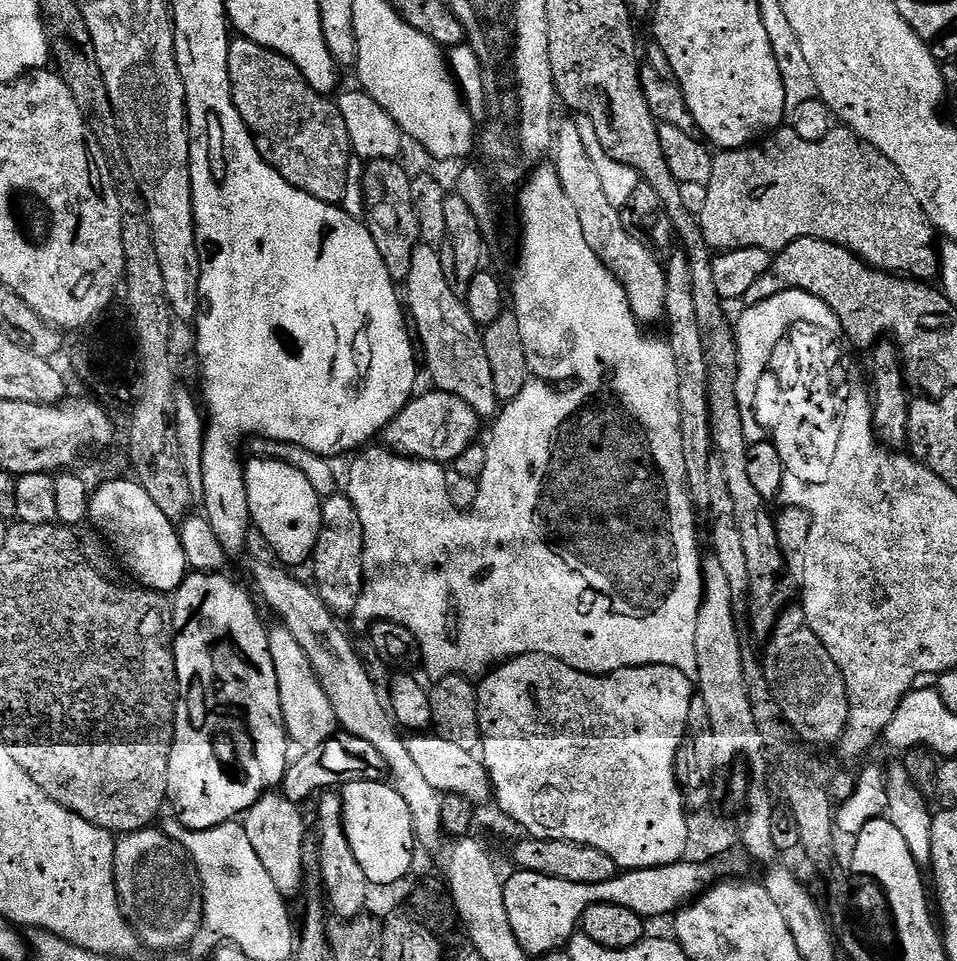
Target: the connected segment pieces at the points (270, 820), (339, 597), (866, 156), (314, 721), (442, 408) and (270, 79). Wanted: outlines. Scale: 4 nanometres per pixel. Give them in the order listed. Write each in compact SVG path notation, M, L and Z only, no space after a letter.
M265 794L242 816L242 825L250 838L250 845L281 894L289 894L298 888L298 862L306 843L304 816L300 811L301 805L288 801L282 794Z
M347 494L323 497L322 530L318 534L318 542L312 551L310 567L316 579L314 591L322 598L332 615L337 618L351 617L356 611L360 595L364 589L364 535L362 522L358 518L358 510L354 510L354 502L350 502Z
M784 126L773 131L767 139L755 146L717 151L712 157L710 182L707 187L706 206L698 215L698 219L709 248L716 252L729 252L739 248L765 248L767 252L775 254L781 252L786 246L790 246L790 242L798 242L802 238L818 238L850 250L857 258L869 264L871 268L878 268L881 272L890 272L921 282L935 281L940 275L938 233L928 220L926 210L922 210L922 202L918 202L910 182L906 182L906 178L902 178L902 170L898 170L898 166L894 166L894 162L890 162L890 158L883 156L878 149L870 146L870 142L863 140L851 128L836 126L833 127L830 134L826 134L826 138L822 138L818 142L806 142L802 138L798 138L798 134L793 132L791 127Z
M276 626L276 629L273 627L268 633L268 645L270 658L274 658L274 670L278 674L284 726L288 730L291 743L300 744L301 749L308 749L335 737L338 732L336 715L326 694L320 690L310 662L304 656L298 642L294 642L294 634L290 634L290 630L282 626Z
M429 390L413 395L408 405L384 427L382 440L389 449L399 450L405 457L433 460L436 464L448 466L456 461L462 450L477 443L476 431L480 424L481 417L469 404L462 402L462 398L449 392Z
M243 38L229 43L228 73L232 101L254 138L258 154L290 186L340 206L346 193L347 167L354 153L337 101L315 92L294 62Z

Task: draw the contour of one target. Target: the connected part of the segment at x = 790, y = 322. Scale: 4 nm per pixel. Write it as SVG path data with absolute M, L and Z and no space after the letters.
M787 288L785 292L774 294L774 298L766 298L762 302L745 307L740 316L740 325L735 325L736 349L739 354L739 366L736 370L736 401L739 404L739 413L742 416L744 436L749 443L763 443L760 427L752 422L756 410L755 400L759 390L759 379L769 370L769 364L774 359L778 342L784 339L793 325L804 319L811 320L813 326L823 324L840 324L839 318L814 294L806 294L802 290Z

